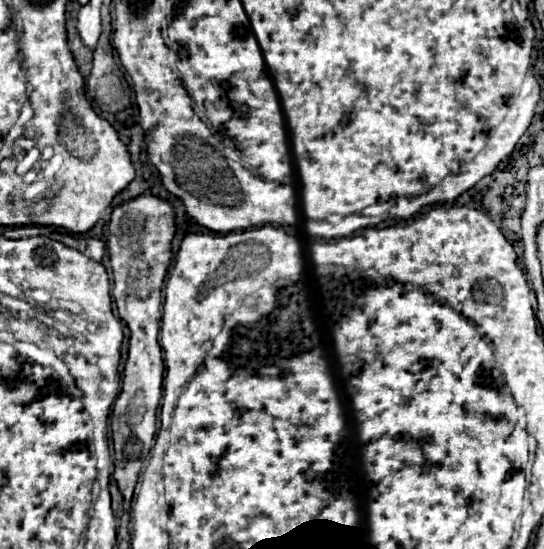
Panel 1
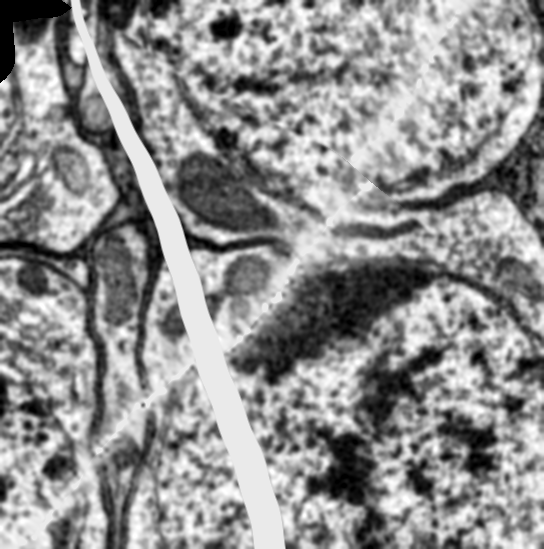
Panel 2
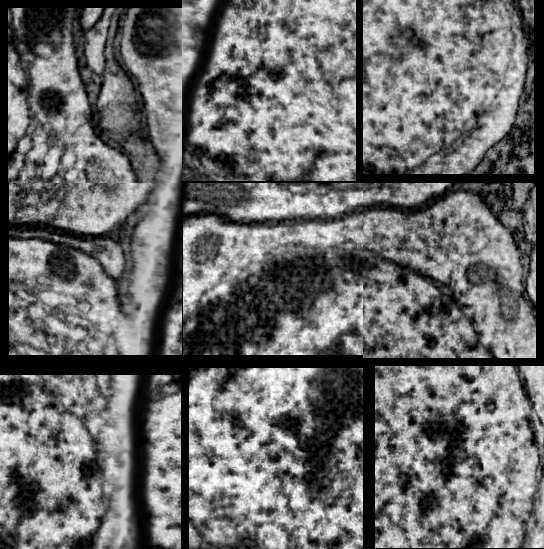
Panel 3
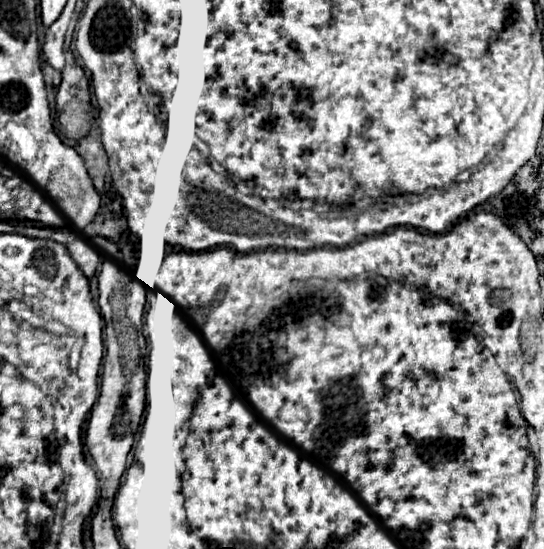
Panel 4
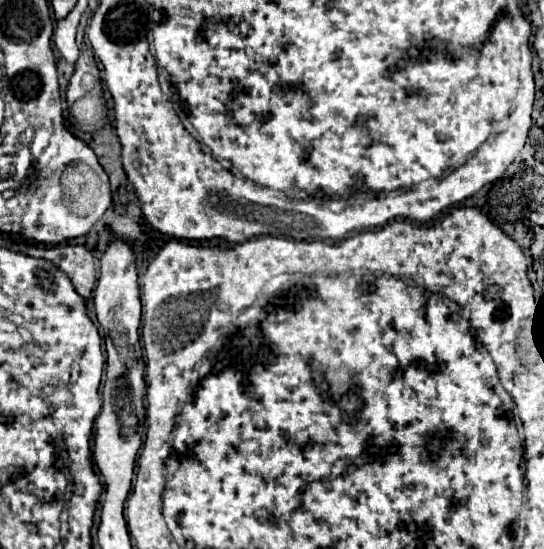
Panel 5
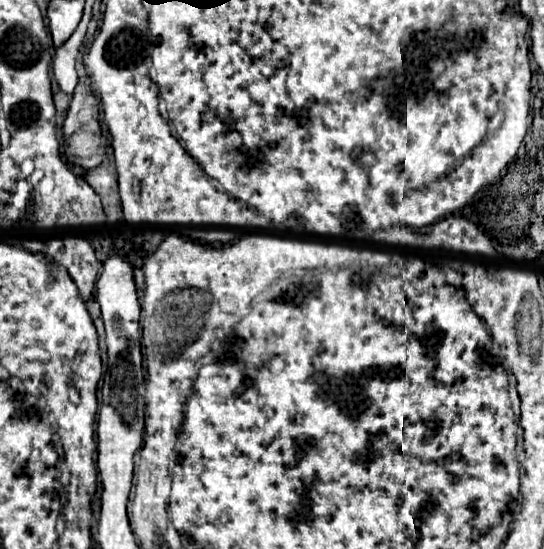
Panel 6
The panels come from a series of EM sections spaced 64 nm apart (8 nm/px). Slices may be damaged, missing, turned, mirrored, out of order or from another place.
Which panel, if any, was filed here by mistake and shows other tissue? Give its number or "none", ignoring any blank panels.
none

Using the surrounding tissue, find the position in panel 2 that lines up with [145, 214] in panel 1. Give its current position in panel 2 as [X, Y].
[128, 233]

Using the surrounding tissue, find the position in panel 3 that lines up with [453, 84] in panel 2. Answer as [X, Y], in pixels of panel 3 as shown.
[427, 84]

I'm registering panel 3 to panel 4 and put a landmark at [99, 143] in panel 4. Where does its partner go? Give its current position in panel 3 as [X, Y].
[143, 149]

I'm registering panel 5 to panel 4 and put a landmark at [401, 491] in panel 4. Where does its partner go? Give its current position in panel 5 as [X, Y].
[403, 479]

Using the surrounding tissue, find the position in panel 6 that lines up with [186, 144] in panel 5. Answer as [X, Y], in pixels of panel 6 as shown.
[186, 170]

